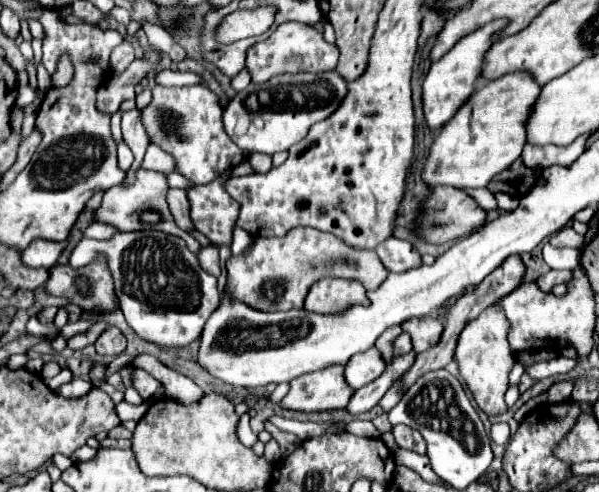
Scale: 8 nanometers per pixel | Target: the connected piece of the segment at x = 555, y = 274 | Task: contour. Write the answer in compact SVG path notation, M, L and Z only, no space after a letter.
M551 270L545 276L541 276L537 280L537 284L541 284L543 290L551 290L555 284L565 284L571 278L571 272L561 272L561 270Z

